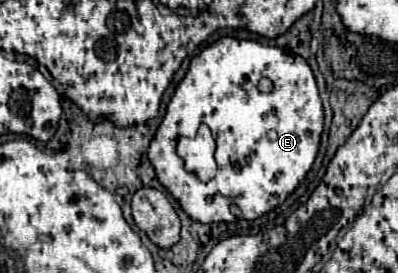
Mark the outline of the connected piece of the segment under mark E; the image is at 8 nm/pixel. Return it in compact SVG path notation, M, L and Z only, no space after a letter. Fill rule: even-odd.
M220 38L218 42L206 46L198 56L192 58L190 68L182 82L178 84L166 116L150 142L148 160L152 162L160 184L180 202L182 210L200 224L214 222L238 222L238 220L256 220L280 206L306 178L308 170L314 164L320 136L324 128L324 110L322 100L316 88L314 74L308 62L300 56L284 54L276 46L264 46L256 40L238 40L238 38ZM262 78L272 80L272 92L262 94L258 82ZM200 124L206 124L212 130L216 140L216 176L202 184L186 168L184 160L176 154L178 136L194 136Z

